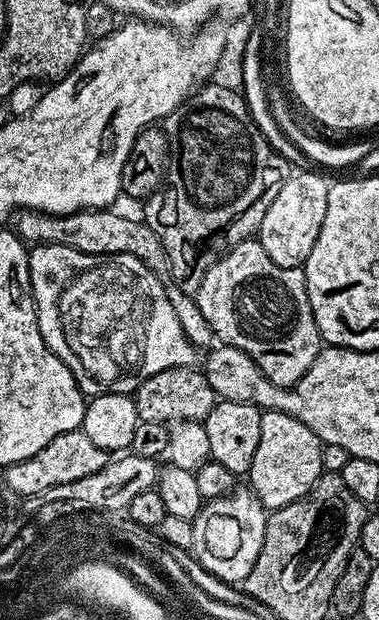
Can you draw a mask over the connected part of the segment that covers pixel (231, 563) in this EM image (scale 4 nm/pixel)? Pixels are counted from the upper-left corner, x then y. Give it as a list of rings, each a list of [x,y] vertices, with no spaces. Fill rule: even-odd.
[[[249,487],[235,488],[234,492],[226,493],[223,497],[218,497],[214,501],[203,504],[194,517],[194,530],[192,531],[192,557],[218,581],[231,586],[237,586],[245,582],[248,571],[256,567],[256,558],[260,556],[260,547],[264,547],[264,531],[266,530],[267,509],[262,506],[260,499],[254,490]]]

